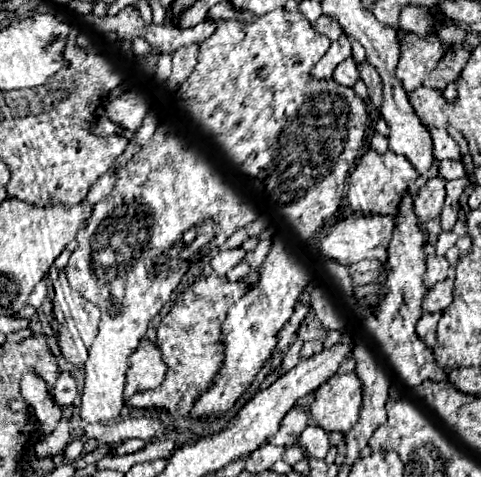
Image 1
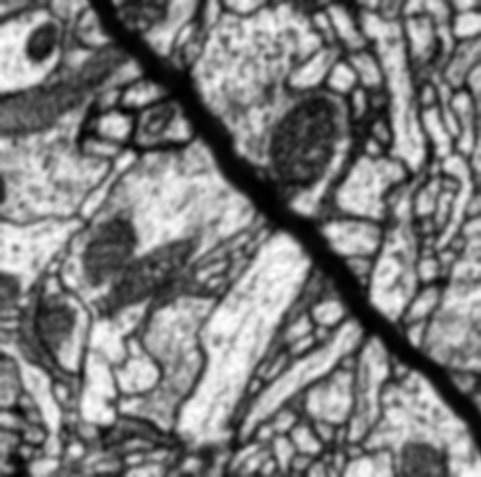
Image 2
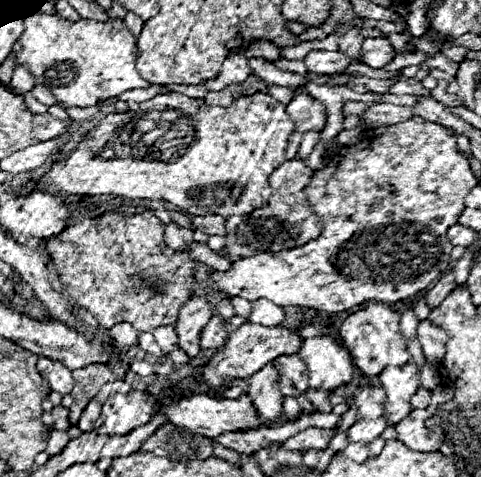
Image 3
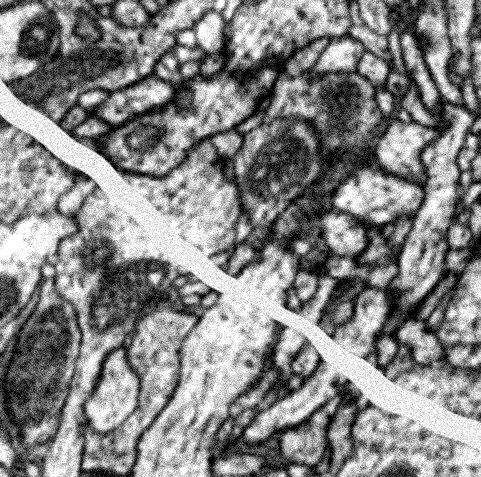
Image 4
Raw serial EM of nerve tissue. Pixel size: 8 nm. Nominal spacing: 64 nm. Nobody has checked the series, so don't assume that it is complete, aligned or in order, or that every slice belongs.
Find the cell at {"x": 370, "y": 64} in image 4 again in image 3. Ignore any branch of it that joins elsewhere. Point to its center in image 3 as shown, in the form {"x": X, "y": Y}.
{"x": 459, "y": 237}

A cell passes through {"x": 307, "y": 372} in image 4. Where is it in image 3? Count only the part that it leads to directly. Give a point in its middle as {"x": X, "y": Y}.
{"x": 194, "y": 314}

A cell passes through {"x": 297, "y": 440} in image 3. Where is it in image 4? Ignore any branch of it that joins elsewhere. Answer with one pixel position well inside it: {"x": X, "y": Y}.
{"x": 459, "y": 236}

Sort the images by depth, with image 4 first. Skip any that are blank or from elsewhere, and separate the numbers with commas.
4, 2, 1, 3

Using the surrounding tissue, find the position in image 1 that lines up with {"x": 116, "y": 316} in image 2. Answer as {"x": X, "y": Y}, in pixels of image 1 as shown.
{"x": 129, "y": 311}

